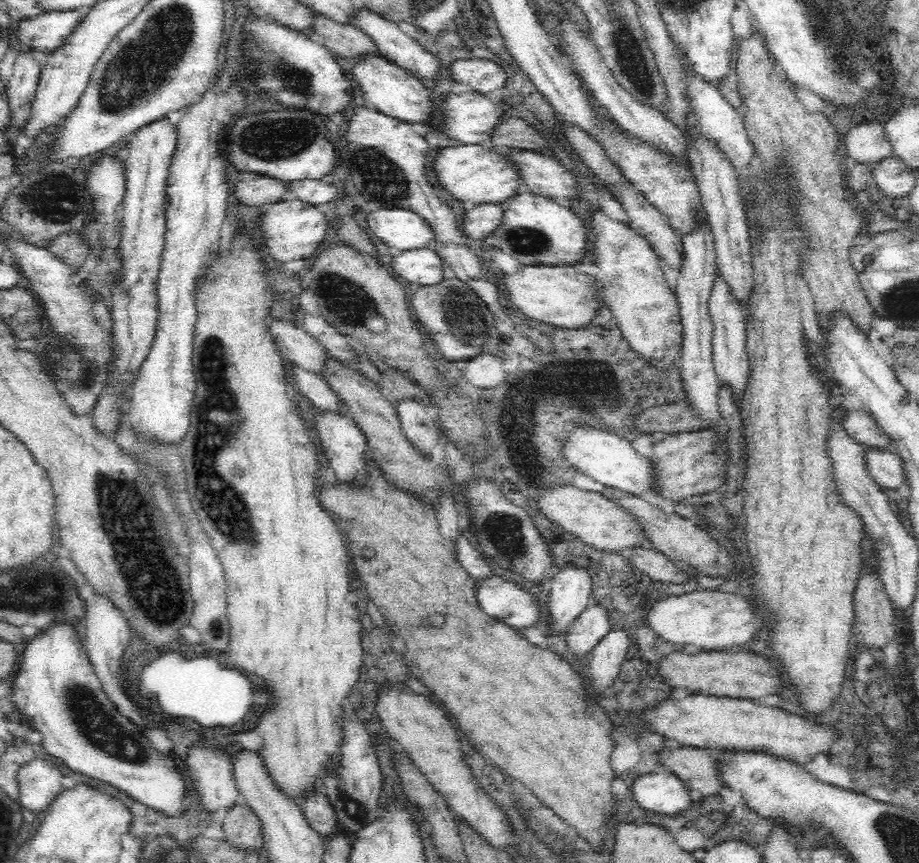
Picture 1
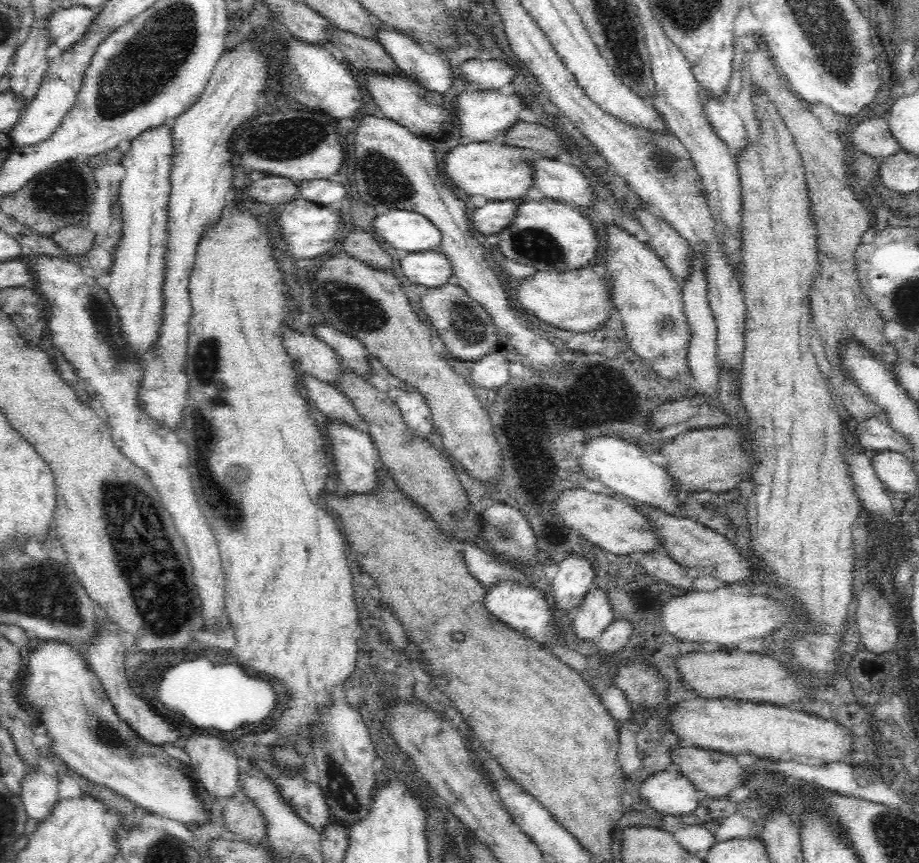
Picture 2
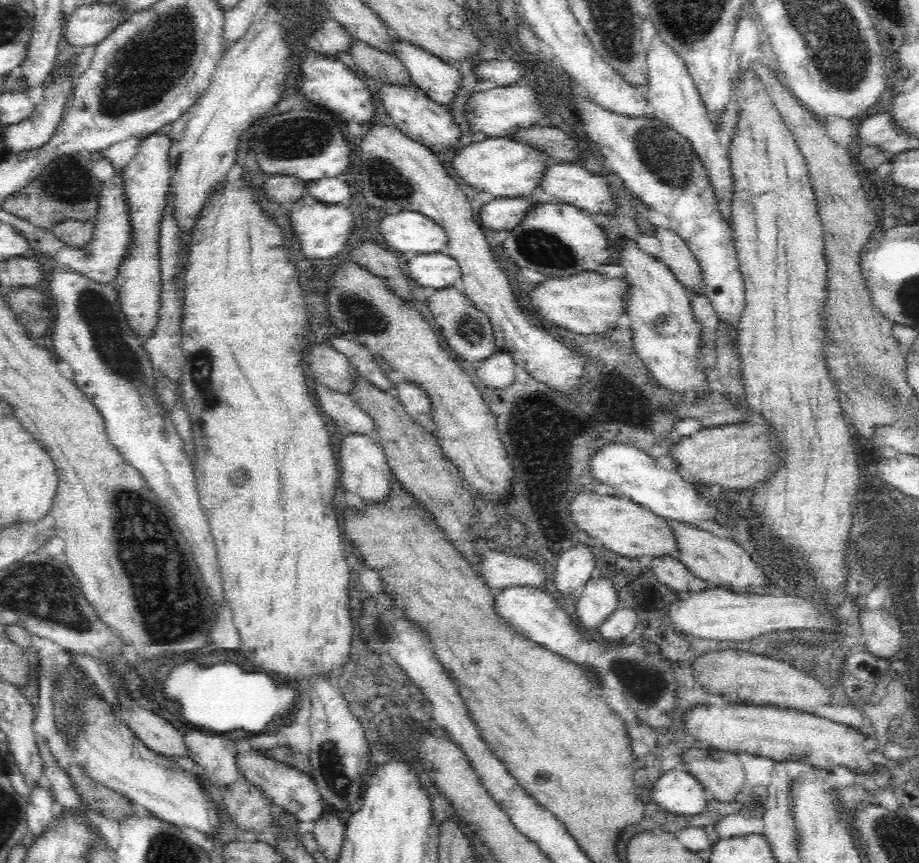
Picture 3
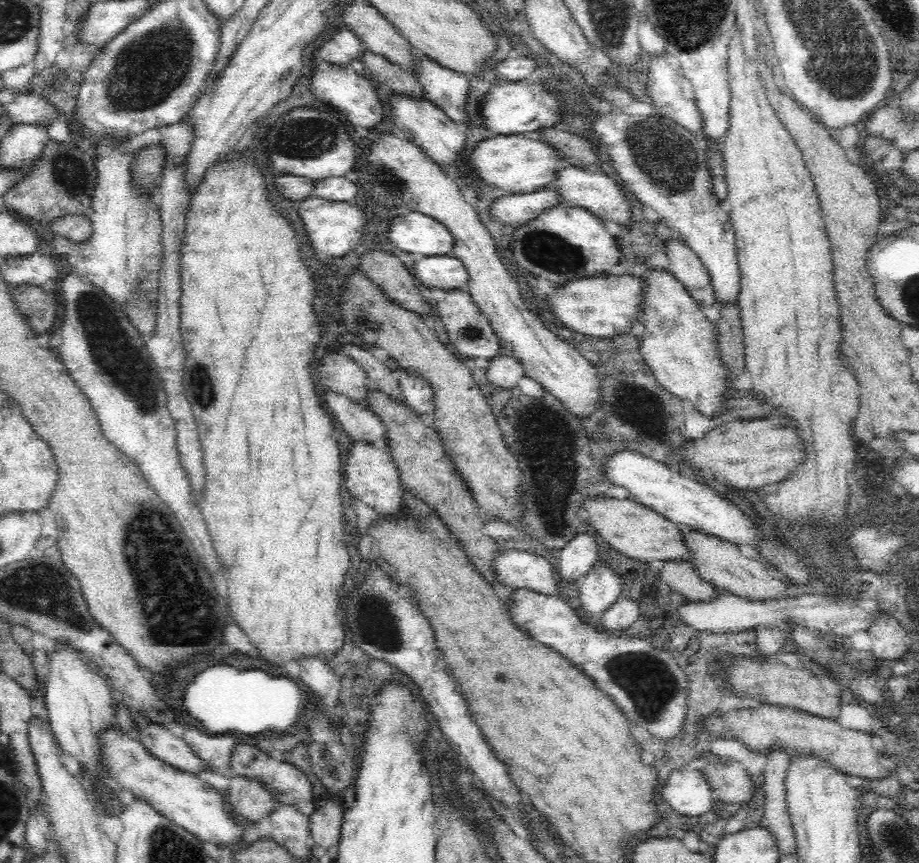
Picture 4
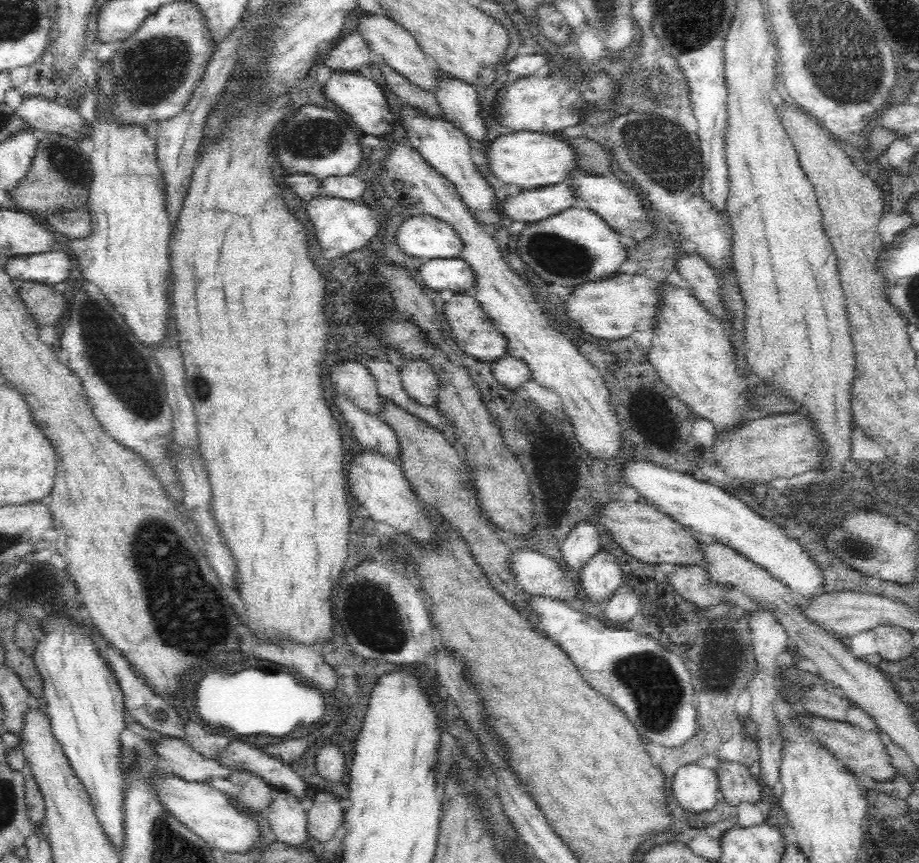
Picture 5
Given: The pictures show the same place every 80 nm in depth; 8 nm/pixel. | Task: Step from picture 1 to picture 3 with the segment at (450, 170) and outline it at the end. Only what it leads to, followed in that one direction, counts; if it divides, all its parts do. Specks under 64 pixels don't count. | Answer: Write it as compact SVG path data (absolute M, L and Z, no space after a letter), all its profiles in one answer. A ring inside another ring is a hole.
M500 137L471 142L456 150L451 161L453 173L471 186L473 192L488 192L494 198L526 197L543 180L545 156L534 147L509 137Z

